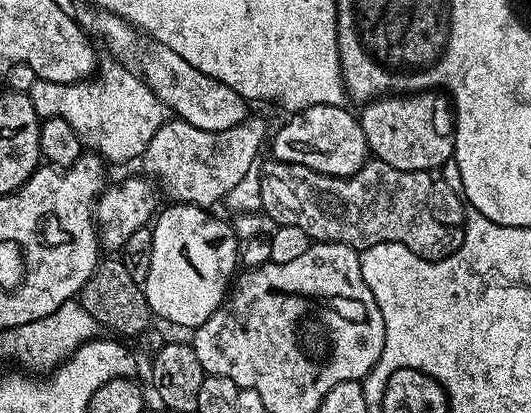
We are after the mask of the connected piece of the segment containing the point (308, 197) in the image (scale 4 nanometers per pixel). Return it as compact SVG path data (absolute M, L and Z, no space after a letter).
M273 158L267 161L260 175L260 208L267 217L270 215L274 219L275 225L300 226L300 230L304 230L311 241L343 244L359 250L377 244L403 244L412 250L412 254L425 260L443 260L460 250L463 229L449 228L436 222L436 218L432 218L432 210L428 210L431 173L396 170L396 166L388 166L377 158L371 159L351 176L320 174L316 170L308 170L308 166L280 162Z

